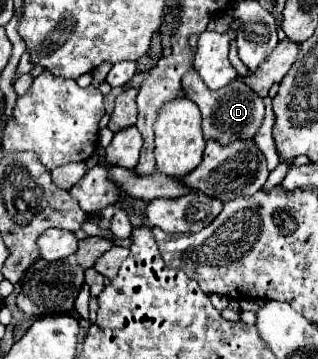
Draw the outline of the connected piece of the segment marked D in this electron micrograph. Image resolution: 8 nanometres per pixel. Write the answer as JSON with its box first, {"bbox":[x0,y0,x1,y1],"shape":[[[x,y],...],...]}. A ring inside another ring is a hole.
{"bbox":[183,68,265,144],"shape":[[[189,68],[183,76],[183,88],[187,88],[189,100],[193,100],[203,114],[203,134],[207,140],[221,140],[221,144],[229,144],[229,140],[253,140],[255,138],[263,122],[265,106],[259,96],[253,96],[253,92],[249,92],[245,84],[241,84],[241,78],[235,78],[223,90],[209,90],[203,84],[201,76],[197,76],[197,72]]]}

